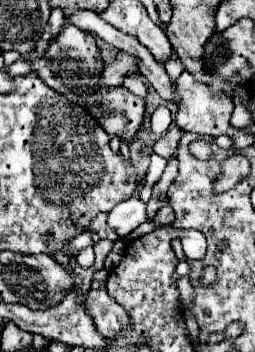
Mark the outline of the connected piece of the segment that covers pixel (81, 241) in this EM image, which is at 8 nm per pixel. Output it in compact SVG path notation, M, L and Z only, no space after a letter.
M84 232L84 234L80 234L80 236L76 236L72 242L70 242L70 250L72 250L72 254L78 254L82 248L86 248L86 246L92 246L93 240L90 232Z

